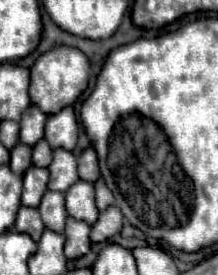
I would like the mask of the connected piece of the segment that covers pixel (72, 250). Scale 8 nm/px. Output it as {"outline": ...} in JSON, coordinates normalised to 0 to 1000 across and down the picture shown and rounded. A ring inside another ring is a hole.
{"outline":[[[312,789],[294,855],[303,855],[303,905],[294,913],[303,913],[312,942],[358,942],[404,920],[404,905],[413,905],[413,869],[404,869],[413,818],[404,811]]]}

